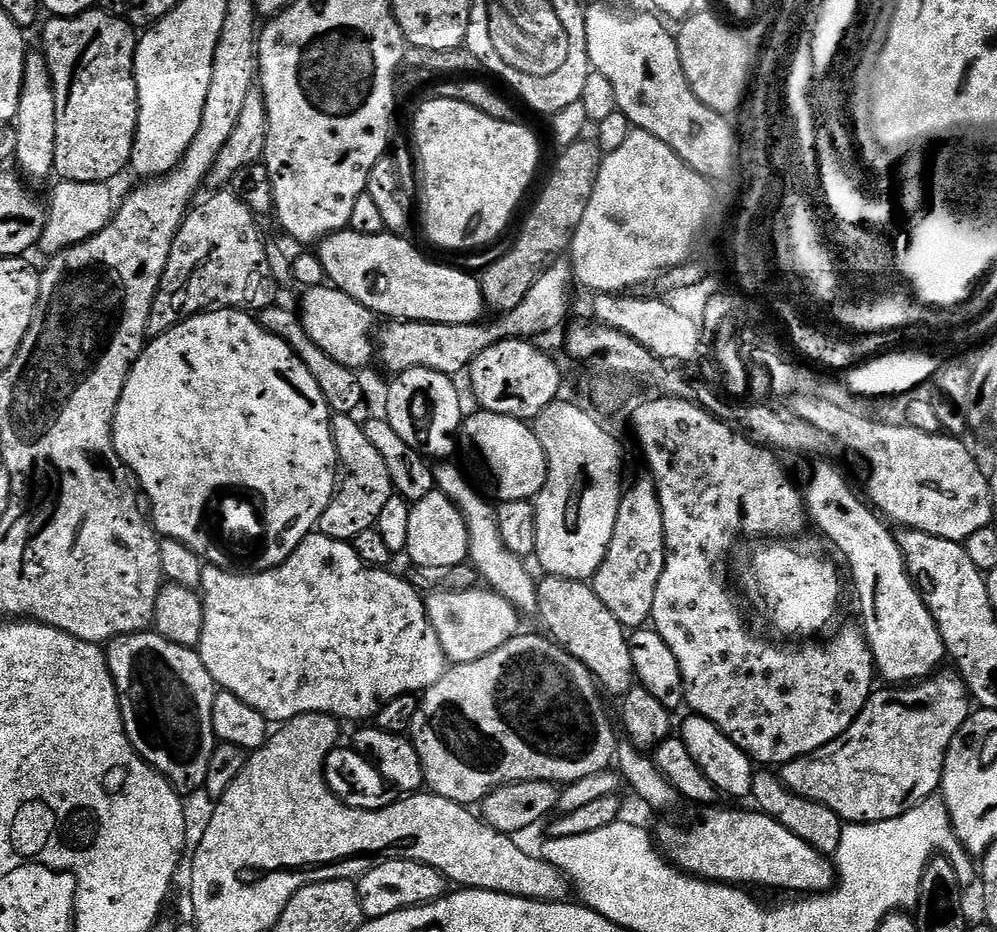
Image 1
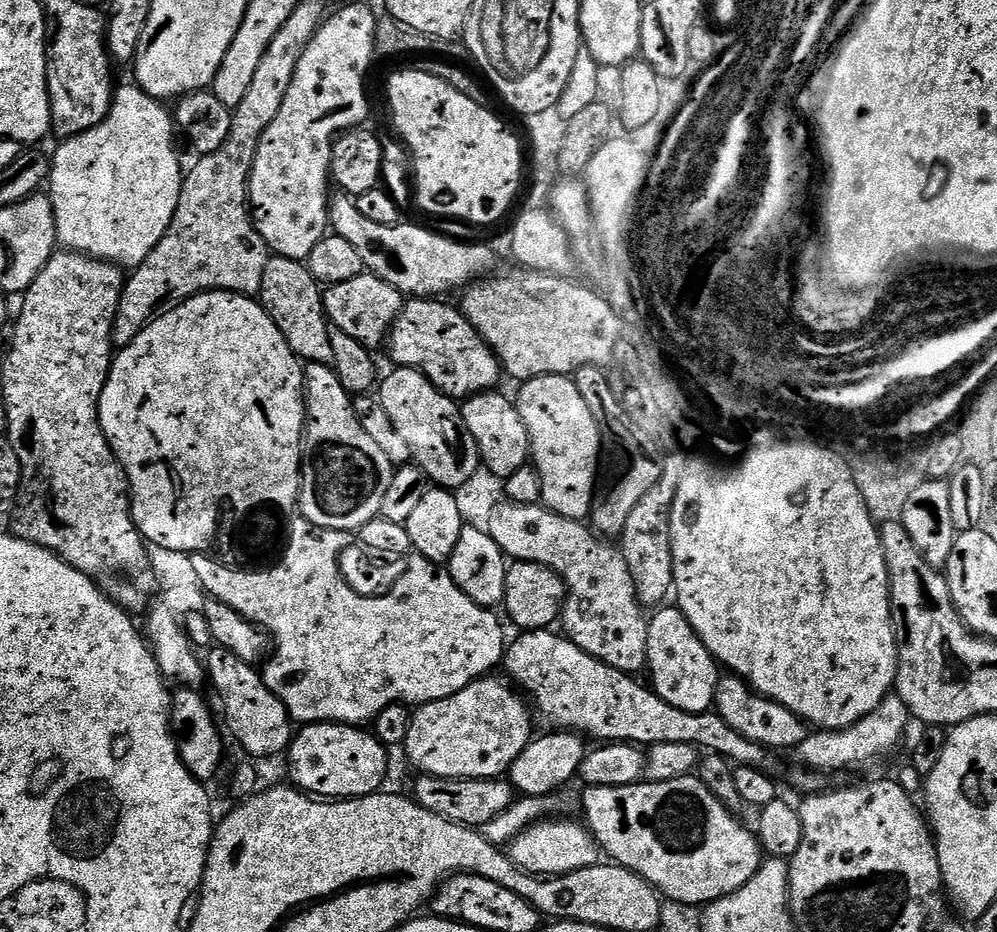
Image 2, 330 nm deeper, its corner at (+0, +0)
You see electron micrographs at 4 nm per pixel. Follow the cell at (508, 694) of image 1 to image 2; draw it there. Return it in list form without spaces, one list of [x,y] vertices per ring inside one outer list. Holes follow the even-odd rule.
[[[489,674],[486,676],[481,676],[480,679],[475,680],[474,682],[470,682],[470,686],[466,686],[462,690],[458,690],[458,694],[450,694],[450,698],[442,698],[441,700],[435,700],[434,702],[430,702],[429,704],[421,704],[419,707],[415,709],[412,713],[412,721],[410,722],[410,734],[406,734],[406,738],[404,739],[404,743],[402,745],[402,752],[405,752],[408,755],[408,760],[413,764],[417,769],[415,770],[417,773],[423,774],[425,776],[437,776],[438,778],[482,778],[483,780],[494,780],[500,777],[503,777],[505,773],[509,771],[512,767],[512,763],[518,758],[520,754],[522,754],[522,750],[526,750],[526,746],[530,743],[531,740],[534,739],[534,731],[532,732],[532,716],[533,713],[530,711],[528,713],[528,708],[524,703],[526,703],[525,697],[521,695],[519,691],[511,683],[505,682],[503,684],[500,680],[495,680],[495,675]]]

